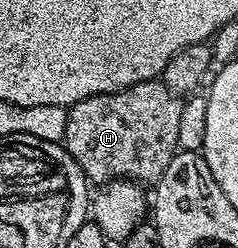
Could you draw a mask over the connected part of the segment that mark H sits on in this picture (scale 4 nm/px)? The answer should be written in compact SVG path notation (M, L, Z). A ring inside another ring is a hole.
M161 80L138 82L115 94L89 96L68 109L62 145L92 183L125 178L154 184L179 150L177 127L183 104L184 99Z

